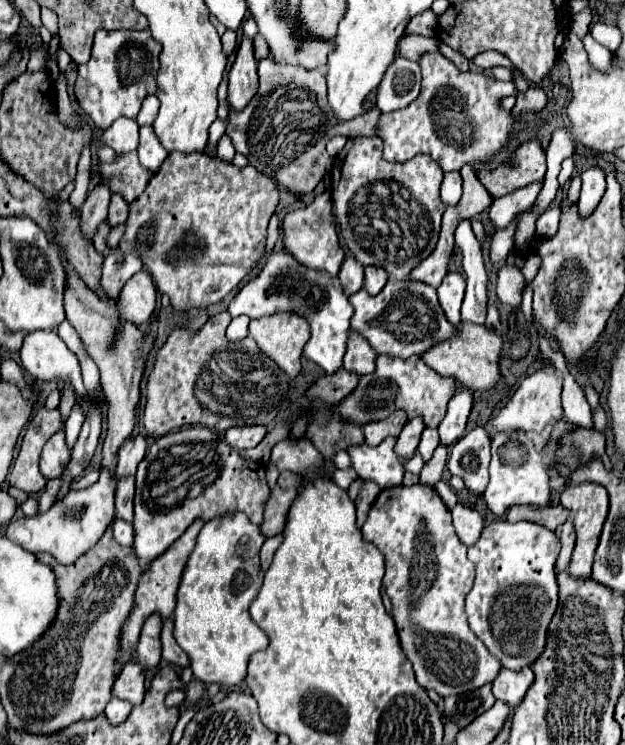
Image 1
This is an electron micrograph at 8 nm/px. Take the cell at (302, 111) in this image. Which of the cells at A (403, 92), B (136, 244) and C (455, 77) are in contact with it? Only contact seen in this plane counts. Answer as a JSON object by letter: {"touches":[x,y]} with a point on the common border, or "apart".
{"A":{"touches":[378,107]},"B":{"touches":[265,173]},"C":{"touches":[378,123]}}

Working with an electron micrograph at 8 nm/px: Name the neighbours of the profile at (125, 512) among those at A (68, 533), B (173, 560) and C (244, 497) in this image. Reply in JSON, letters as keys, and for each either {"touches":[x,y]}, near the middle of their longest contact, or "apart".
{"A":{"touches":[115,492]},"B":"apart","C":{"touches":[133,499]}}

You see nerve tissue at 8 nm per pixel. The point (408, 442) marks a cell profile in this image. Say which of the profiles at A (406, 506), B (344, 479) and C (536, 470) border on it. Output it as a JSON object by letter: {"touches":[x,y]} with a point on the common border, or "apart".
{"A":"apart","B":"apart","C":"apart"}

